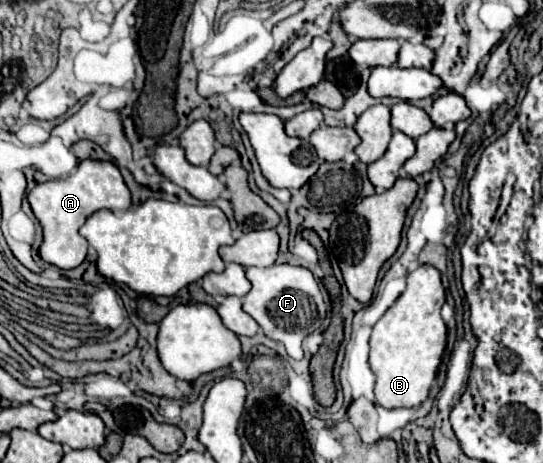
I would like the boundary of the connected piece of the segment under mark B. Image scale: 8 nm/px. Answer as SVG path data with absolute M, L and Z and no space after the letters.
M419 265L415 271L407 273L407 289L377 321L371 333L368 363L377 377L377 405L387 409L415 407L427 399L447 345L447 325L441 317L443 303L445 289L433 265Z

